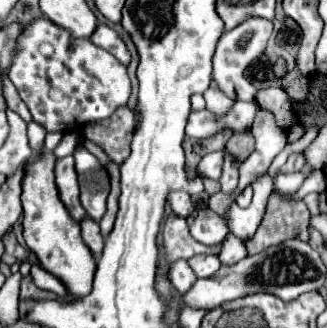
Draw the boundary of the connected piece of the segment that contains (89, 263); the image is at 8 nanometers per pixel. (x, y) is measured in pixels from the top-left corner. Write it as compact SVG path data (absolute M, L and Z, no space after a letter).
M42 150L36 160L26 164L26 176L22 176L22 206L24 206L24 240L26 246L36 254L40 266L58 276L70 294L86 296L92 290L92 278L96 270L94 254L84 244L80 236L80 224L70 220L70 212L62 208L62 200L58 200L58 188L54 184L54 164L56 156L52 152Z

